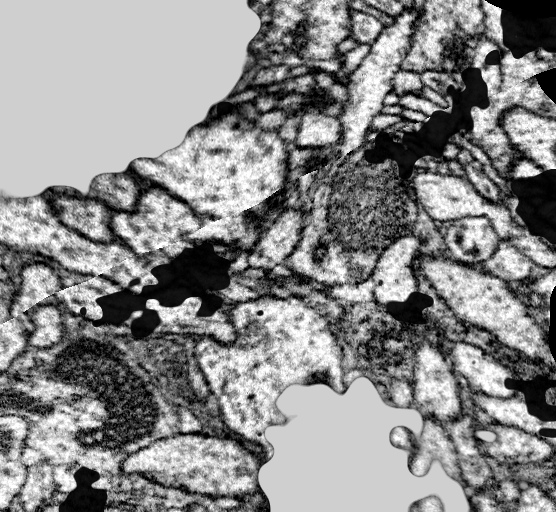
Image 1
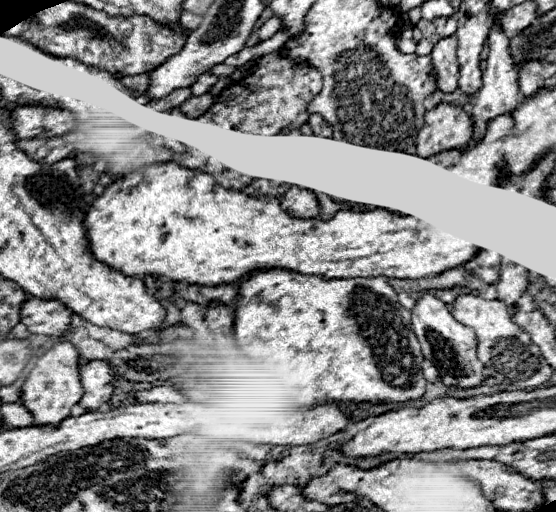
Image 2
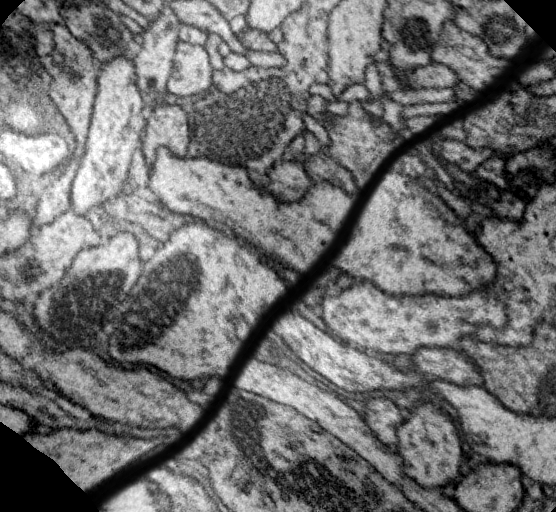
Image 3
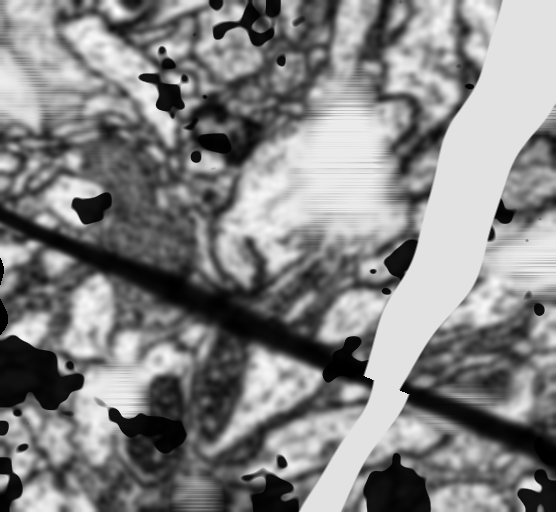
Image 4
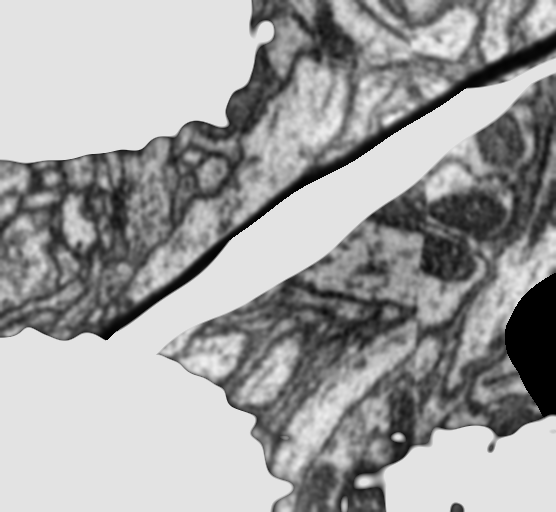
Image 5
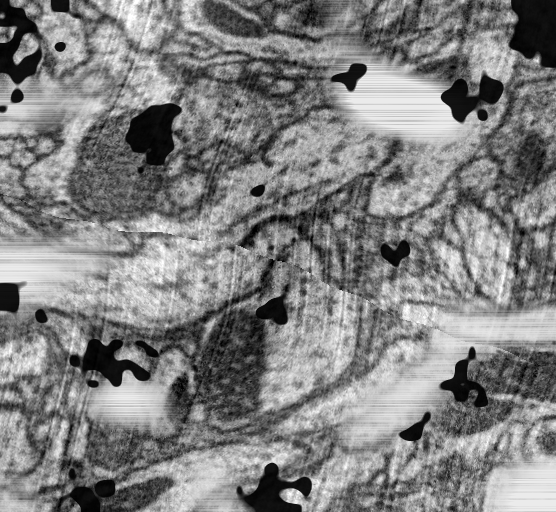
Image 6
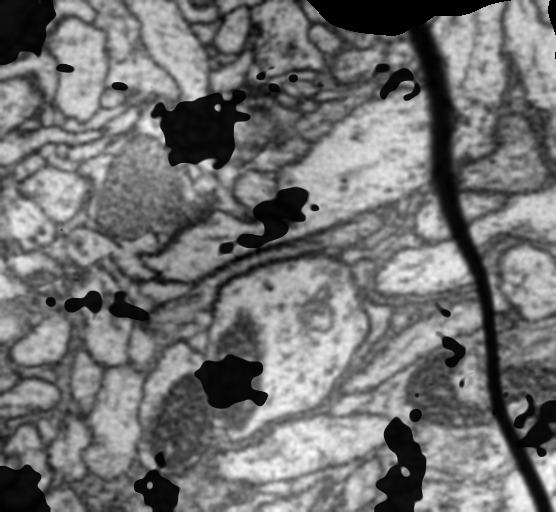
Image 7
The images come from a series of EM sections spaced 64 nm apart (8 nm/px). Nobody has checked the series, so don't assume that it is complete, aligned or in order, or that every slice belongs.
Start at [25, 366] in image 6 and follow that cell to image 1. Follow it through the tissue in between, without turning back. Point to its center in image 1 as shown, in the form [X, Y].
[483, 372]

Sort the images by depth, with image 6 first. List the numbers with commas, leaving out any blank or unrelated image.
6, 2, 5, 3, 7, 4, 1

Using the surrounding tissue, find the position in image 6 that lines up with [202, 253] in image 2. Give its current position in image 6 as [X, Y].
[304, 185]

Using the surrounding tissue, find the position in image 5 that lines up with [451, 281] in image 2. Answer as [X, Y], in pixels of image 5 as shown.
[375, 82]

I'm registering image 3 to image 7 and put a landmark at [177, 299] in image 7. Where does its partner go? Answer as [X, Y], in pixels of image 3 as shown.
[154, 209]

